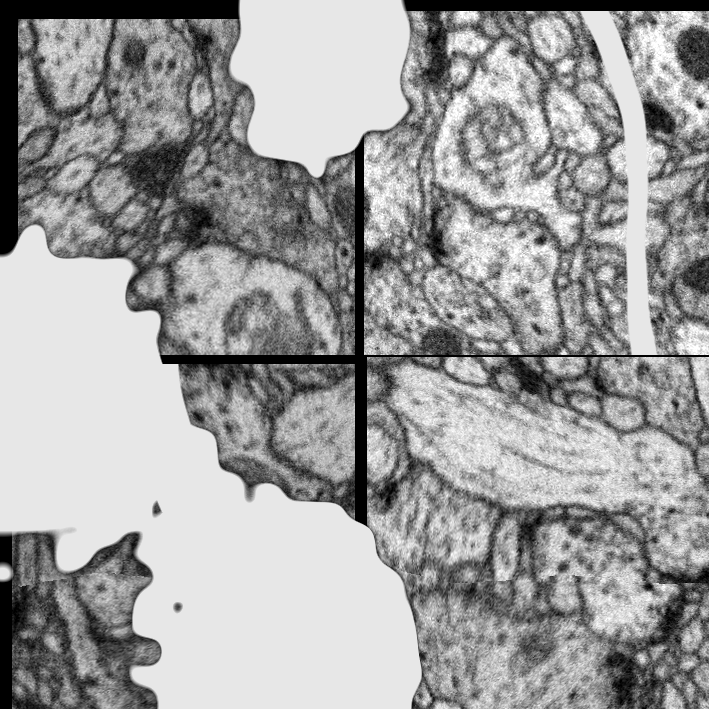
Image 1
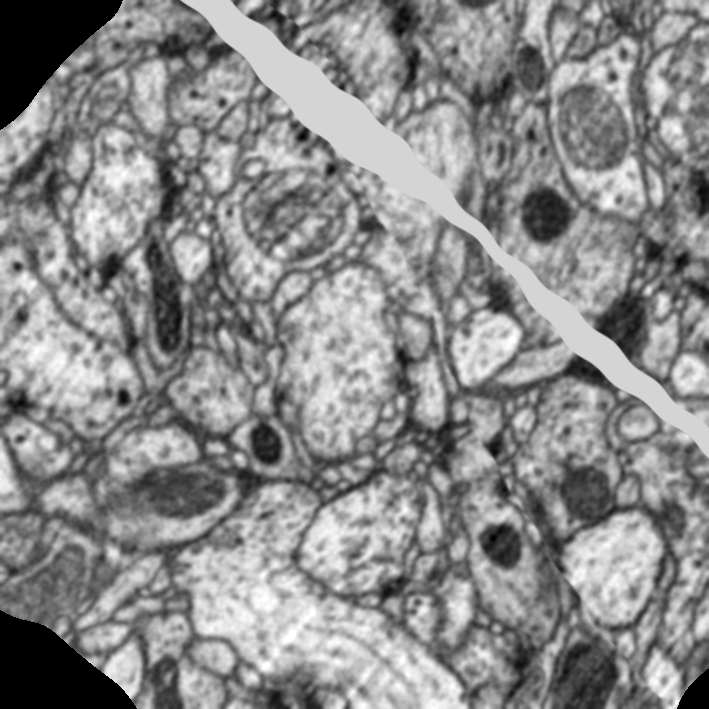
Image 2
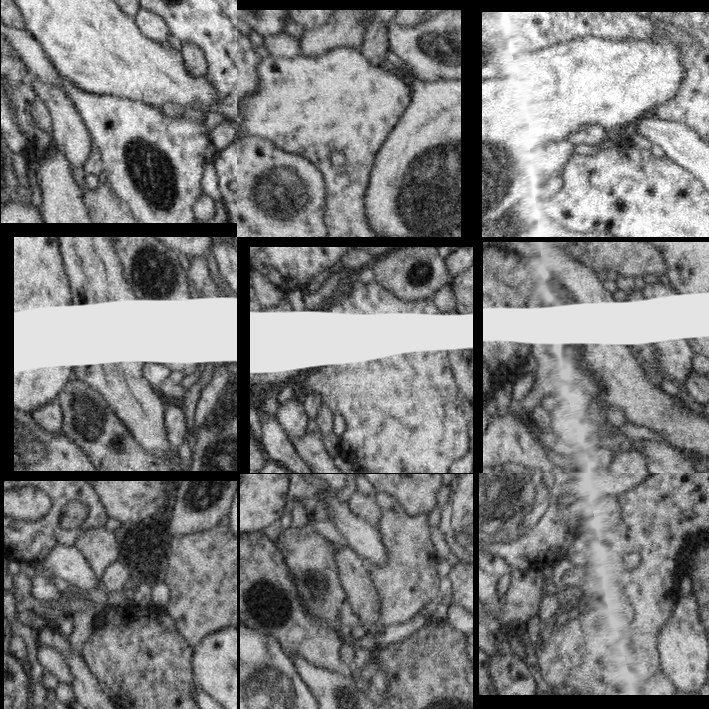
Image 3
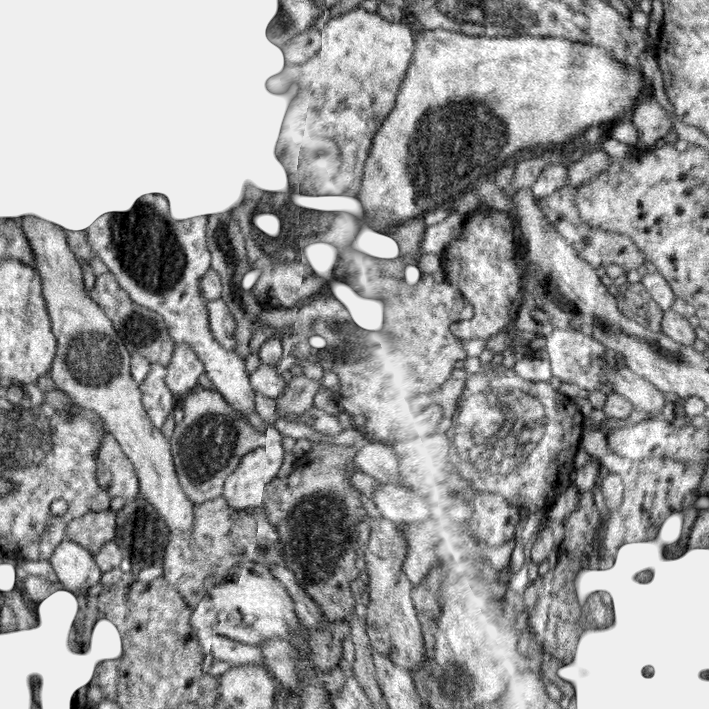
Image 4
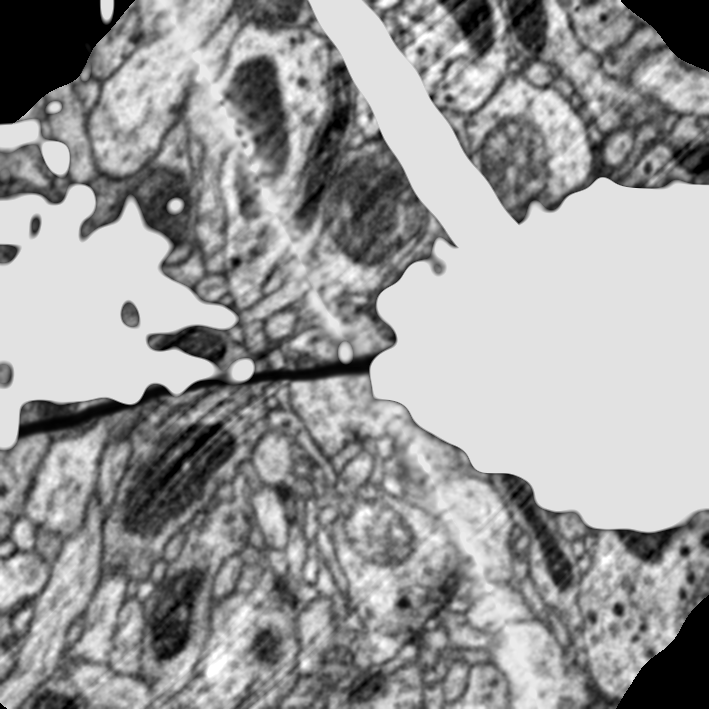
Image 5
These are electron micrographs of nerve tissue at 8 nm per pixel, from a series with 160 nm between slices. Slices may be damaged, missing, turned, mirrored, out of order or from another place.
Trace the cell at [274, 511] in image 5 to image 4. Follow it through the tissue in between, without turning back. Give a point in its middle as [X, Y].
[398, 504]

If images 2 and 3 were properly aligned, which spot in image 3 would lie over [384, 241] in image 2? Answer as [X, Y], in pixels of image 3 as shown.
[419, 541]

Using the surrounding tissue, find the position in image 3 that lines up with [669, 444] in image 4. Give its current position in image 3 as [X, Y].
[674, 482]

